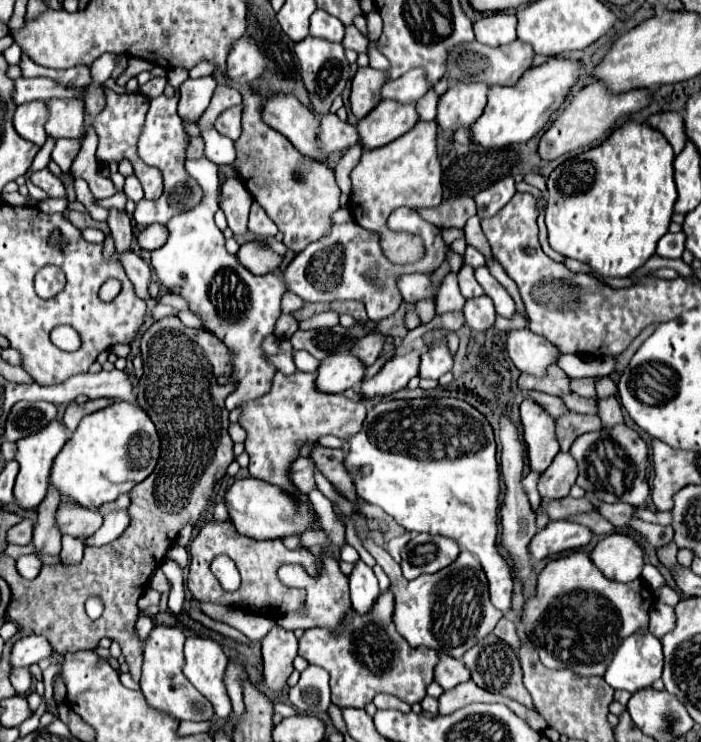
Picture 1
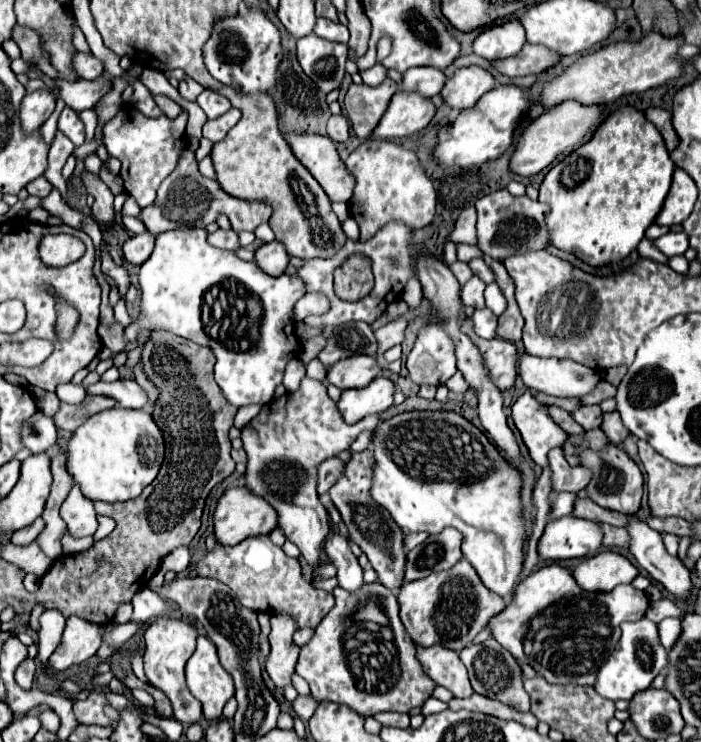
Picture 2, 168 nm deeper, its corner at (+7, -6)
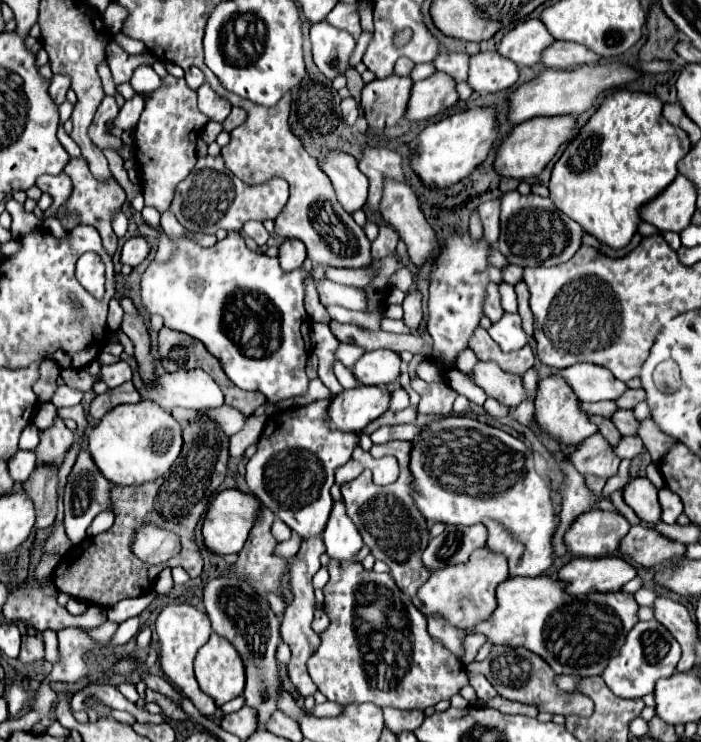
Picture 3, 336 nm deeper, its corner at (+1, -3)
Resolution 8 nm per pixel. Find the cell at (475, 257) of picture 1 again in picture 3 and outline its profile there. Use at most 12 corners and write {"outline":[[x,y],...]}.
{"outline":[[508,263],[502,279],[516,285],[522,279],[522,267]]}

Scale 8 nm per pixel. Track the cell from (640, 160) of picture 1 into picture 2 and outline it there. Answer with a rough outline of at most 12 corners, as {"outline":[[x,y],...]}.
{"outline":[[614,110],[542,180],[552,244],[590,266],[638,248],[674,162]]}

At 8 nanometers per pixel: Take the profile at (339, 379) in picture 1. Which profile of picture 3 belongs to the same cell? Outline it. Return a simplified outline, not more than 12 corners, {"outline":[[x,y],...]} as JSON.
{"outline":[[368,351],[352,373],[362,385],[388,385],[400,375],[400,357]]}

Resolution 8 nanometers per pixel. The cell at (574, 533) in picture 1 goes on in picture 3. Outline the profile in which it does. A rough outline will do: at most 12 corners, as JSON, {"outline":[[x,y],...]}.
{"outline":[[614,511],[578,515],[564,535],[572,555],[604,557],[630,523]]}

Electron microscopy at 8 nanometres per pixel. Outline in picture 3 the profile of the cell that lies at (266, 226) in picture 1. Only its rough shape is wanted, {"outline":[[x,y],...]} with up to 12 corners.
{"outline":[[198,157],[168,207],[198,233],[276,219],[288,183],[244,185]]}

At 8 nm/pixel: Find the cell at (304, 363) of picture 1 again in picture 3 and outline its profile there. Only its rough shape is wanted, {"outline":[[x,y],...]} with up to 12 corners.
{"outline":[[340,361],[332,365],[336,379],[344,389],[358,387],[352,371]]}

